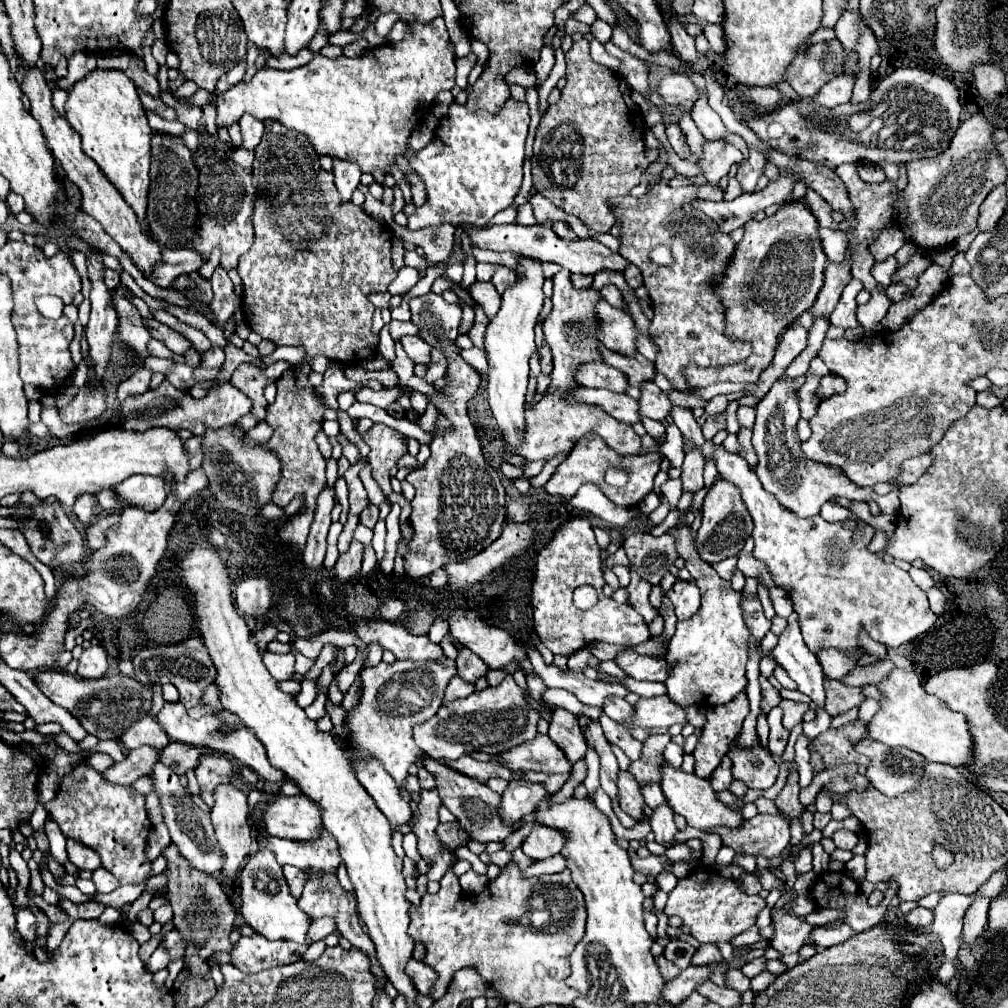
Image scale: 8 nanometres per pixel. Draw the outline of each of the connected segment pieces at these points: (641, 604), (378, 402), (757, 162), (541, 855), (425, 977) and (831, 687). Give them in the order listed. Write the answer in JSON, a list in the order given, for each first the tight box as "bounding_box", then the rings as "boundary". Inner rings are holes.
[{"bounding_box":[627,568,657,622],"boundary":[[[629,568],[631,572],[631,582],[627,586],[629,592],[629,604],[647,620],[651,622],[657,616],[657,610],[649,604],[649,590],[651,584],[647,584],[647,580],[639,580],[639,574],[635,572],[635,568]]]},{"bounding_box":[355,386,401,410],"boundary":[[[395,386],[393,388],[383,388],[379,391],[370,388],[362,388],[355,393],[356,402],[369,403],[377,407],[387,410],[401,394],[401,388]]]},{"bounding_box":[735,148,767,192],"boundary":[[[749,148],[749,158],[739,164],[739,170],[735,176],[737,182],[741,184],[743,192],[753,192],[757,188],[757,180],[763,174],[765,162],[767,162],[767,158],[761,152]]]},{"bounding_box":[521,826,563,860],"boundary":[[[537,826],[527,840],[521,844],[521,850],[533,860],[545,860],[563,850],[563,832],[555,832],[555,828]]]},{"bounding_box":[405,960,439,994],"boundary":[[[409,960],[409,964],[407,964],[405,970],[413,978],[415,988],[421,994],[429,994],[431,988],[433,988],[433,984],[435,984],[435,980],[439,978],[439,976],[435,976],[435,970],[431,966],[427,966],[423,962],[417,962],[417,960]]]},{"bounding_box":[824,680,865,716],"boundary":[[[825,680],[824,689],[826,693],[825,710],[831,716],[847,712],[865,700],[863,688],[847,686],[847,684],[837,680]]]}]

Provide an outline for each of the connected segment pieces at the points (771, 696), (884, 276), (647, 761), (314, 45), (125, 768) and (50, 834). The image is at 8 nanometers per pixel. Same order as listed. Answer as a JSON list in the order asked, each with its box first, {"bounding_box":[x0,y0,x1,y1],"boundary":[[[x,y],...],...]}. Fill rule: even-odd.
[{"bounding_box":[761,678,781,712],"boundary":[[[761,678],[761,690],[763,690],[763,702],[761,702],[761,712],[769,712],[773,706],[779,706],[781,702],[781,696],[779,692],[769,684],[769,680],[763,680]]]},{"bounding_box":[871,256,899,288],"boundary":[[[895,256],[887,258],[885,262],[879,262],[871,268],[871,274],[875,276],[875,280],[879,280],[879,284],[883,284],[885,288],[891,284],[891,276],[899,270],[899,262],[895,260]]]},{"bounding_box":[629,734,671,786],"boundary":[[[669,734],[651,736],[643,746],[641,758],[637,762],[631,762],[629,772],[641,786],[653,784],[653,782],[659,784],[659,776],[661,776],[661,768],[663,768],[663,750],[669,742],[671,742]]]},{"bounding_box":[308,22,328,52],"boundary":[[[320,22],[317,32],[309,44],[308,48],[314,52],[319,52],[328,43],[328,37],[323,29],[323,24]]]},{"bounding_box":[103,746,157,784],"boundary":[[[141,746],[137,750],[129,750],[127,758],[107,768],[103,776],[113,784],[133,784],[137,778],[147,776],[147,772],[151,772],[151,766],[155,766],[157,760],[157,750],[153,746]]]},{"bounding_box":[45,820,69,866],"boundary":[[[47,820],[47,824],[45,824],[45,834],[47,834],[47,838],[49,838],[49,846],[51,846],[51,856],[63,866],[69,858],[67,858],[67,852],[65,852],[65,838],[63,838],[63,834],[55,828],[57,824],[53,824],[51,820]]]}]

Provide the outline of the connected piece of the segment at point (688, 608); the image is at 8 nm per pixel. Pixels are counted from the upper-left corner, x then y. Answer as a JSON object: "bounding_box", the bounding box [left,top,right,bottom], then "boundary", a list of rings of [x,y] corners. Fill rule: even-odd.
{"bounding_box":[665,580,699,620],"boundary":[[[677,580],[665,596],[671,600],[677,620],[687,620],[699,610],[699,588],[695,582]]]}

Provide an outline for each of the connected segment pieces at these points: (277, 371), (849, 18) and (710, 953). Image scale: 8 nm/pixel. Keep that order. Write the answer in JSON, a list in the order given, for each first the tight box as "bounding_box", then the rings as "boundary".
[{"bounding_box":[231,362,289,422],"boundary":[[[275,362],[267,368],[259,368],[255,364],[241,364],[233,376],[231,376],[231,384],[235,388],[239,388],[249,400],[253,400],[251,406],[251,414],[261,422],[265,420],[265,408],[267,408],[267,400],[263,396],[263,388],[271,382],[275,382],[285,370],[289,368],[287,362]]]},{"bounding_box":[835,10,861,52],"boundary":[[[845,10],[843,16],[839,18],[839,22],[835,24],[835,34],[841,40],[843,48],[847,52],[855,52],[859,38],[861,38],[861,26],[859,26],[859,16],[855,12]]]},{"bounding_box":[693,944,723,964],"boundary":[[[701,944],[693,956],[693,964],[713,964],[713,962],[721,962],[721,960],[723,960],[723,956],[715,944]]]}]

